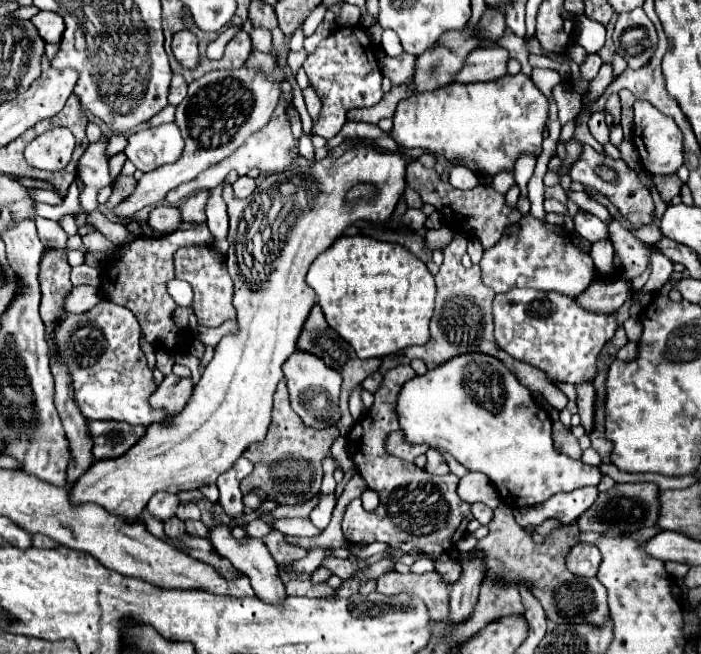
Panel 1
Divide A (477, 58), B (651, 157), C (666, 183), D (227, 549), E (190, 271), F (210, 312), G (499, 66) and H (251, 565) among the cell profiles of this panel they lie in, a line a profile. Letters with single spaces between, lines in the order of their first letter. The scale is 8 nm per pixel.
A G
B
C
D H
E F

